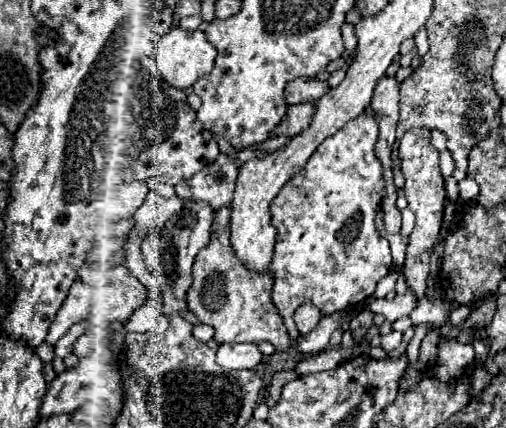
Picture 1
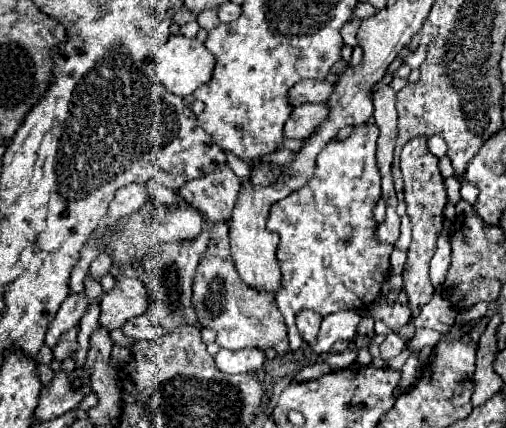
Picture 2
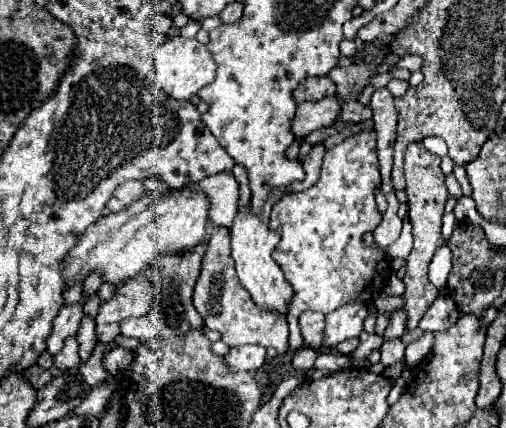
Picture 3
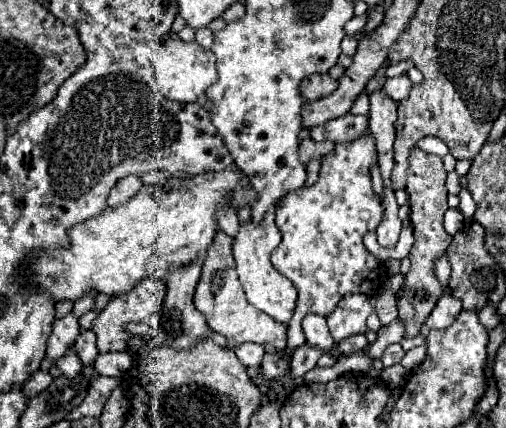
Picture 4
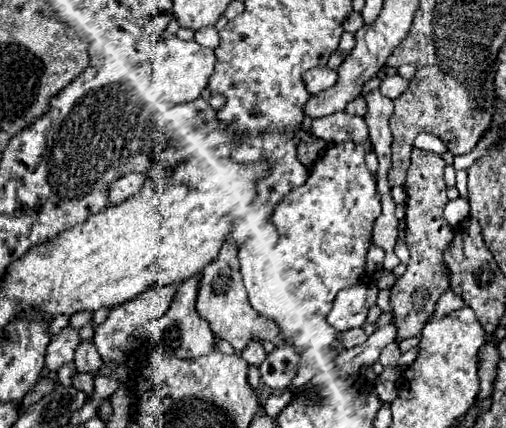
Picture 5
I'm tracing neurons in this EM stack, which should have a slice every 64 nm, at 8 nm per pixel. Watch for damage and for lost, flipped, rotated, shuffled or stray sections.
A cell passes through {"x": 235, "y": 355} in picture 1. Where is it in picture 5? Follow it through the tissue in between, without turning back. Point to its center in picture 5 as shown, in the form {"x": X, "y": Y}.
{"x": 254, "y": 354}

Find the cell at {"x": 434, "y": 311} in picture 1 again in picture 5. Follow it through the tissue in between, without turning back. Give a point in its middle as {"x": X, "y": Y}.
{"x": 449, "y": 303}

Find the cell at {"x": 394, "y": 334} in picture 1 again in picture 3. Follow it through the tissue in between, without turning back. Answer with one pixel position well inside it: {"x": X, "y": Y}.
{"x": 393, "y": 350}

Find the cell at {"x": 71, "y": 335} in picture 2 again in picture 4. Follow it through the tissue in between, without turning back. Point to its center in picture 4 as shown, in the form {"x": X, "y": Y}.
{"x": 70, "y": 365}

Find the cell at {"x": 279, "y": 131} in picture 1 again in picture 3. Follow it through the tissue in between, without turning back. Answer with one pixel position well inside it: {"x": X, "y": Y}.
{"x": 310, "y": 116}

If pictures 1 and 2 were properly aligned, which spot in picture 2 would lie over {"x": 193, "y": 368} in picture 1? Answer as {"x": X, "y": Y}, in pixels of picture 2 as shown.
{"x": 193, "y": 373}

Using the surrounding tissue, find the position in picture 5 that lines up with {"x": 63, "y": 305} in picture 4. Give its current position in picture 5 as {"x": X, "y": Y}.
{"x": 65, "y": 308}

